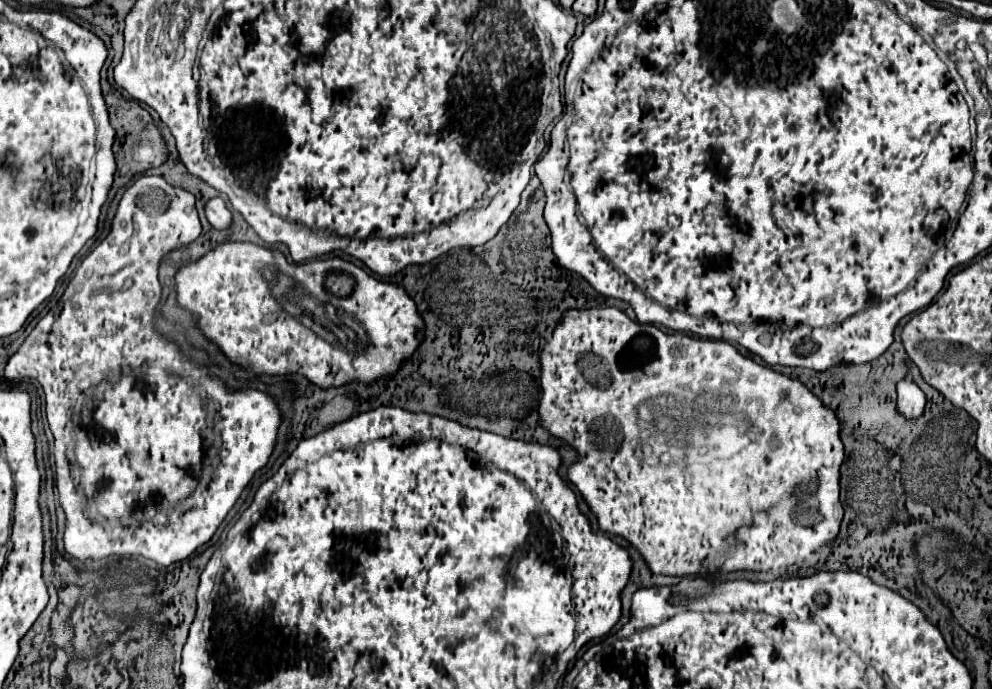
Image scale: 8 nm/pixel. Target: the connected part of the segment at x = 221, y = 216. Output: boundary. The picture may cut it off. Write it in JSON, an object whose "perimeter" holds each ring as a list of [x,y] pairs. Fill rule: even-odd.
{"perimeter":[[[220,197],[206,203],[206,217],[214,229],[228,229],[232,225],[232,213]]]}

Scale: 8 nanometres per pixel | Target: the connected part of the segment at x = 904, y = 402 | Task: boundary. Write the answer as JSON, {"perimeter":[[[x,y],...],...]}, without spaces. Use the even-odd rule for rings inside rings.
{"perimeter":[[[912,379],[898,381],[898,411],[902,411],[908,419],[914,419],[922,415],[924,403],[926,397]]]}

